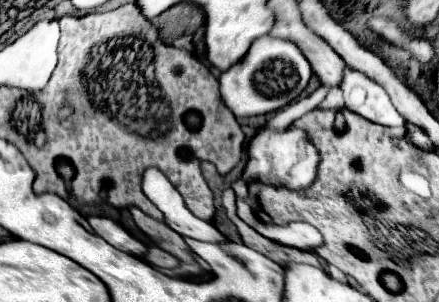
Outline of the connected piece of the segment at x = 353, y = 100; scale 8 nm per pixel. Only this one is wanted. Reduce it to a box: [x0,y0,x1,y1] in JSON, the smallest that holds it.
[341,70,403,126]

